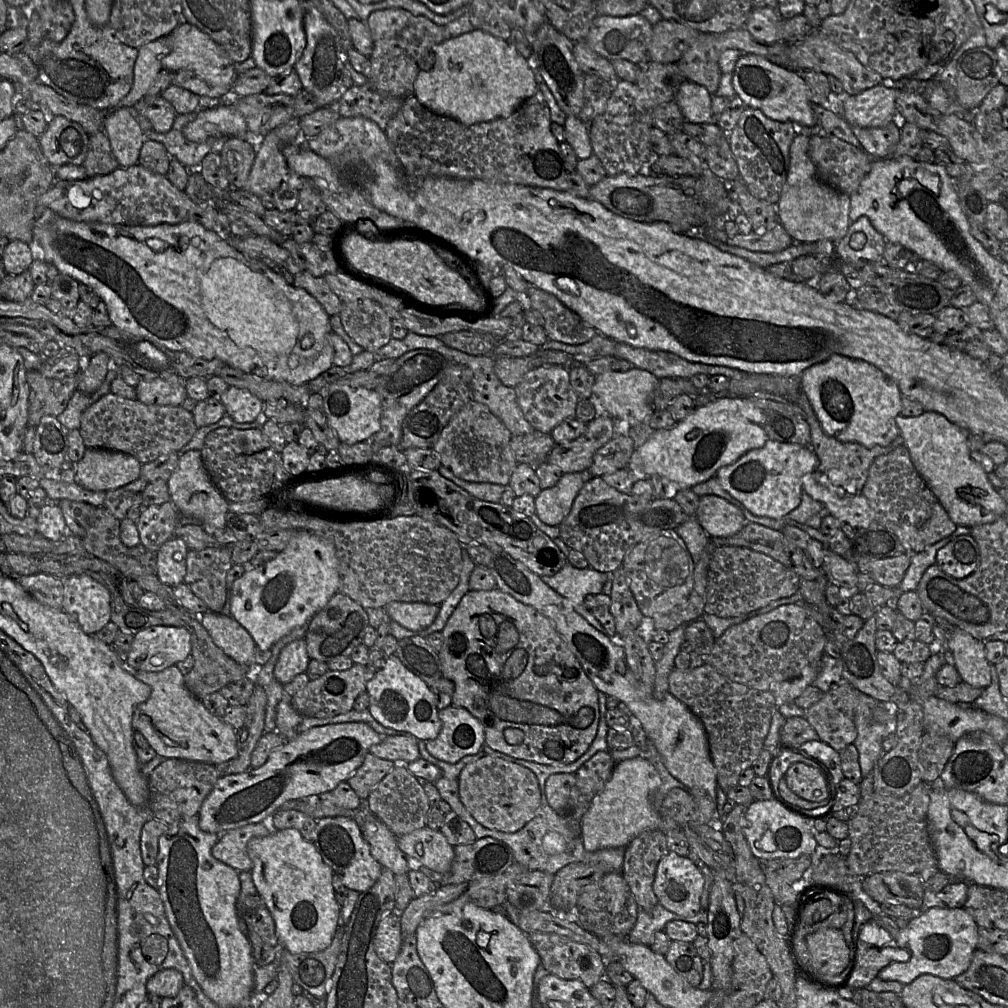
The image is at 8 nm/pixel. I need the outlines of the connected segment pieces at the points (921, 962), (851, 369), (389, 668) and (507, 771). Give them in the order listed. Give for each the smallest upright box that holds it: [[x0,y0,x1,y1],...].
[[877,907,978,985],[800,354,902,448],[367,655,442,740],[459,755,541,833]]

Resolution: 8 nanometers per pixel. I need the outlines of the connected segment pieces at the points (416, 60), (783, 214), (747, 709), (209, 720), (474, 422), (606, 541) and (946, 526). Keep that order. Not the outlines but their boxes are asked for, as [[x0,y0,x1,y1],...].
[[365,8,445,97],[778,134,851,243],[668,663,777,792],[132,666,237,766],[433,400,518,486],[558,476,695,574],[862,445,957,553]]

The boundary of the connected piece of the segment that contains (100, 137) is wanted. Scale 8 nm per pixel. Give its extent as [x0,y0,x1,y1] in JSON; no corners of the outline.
[82,131,119,178]

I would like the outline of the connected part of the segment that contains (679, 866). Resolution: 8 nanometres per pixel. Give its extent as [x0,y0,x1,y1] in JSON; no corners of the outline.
[653,852,704,916]

